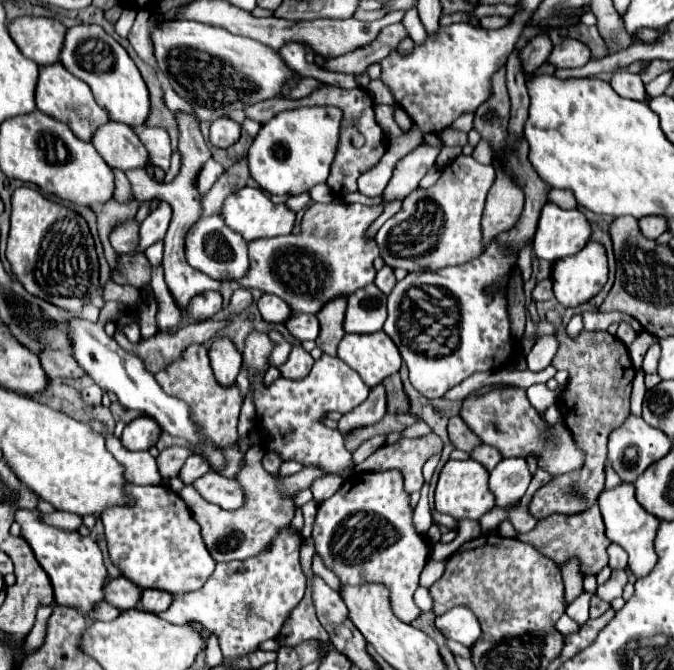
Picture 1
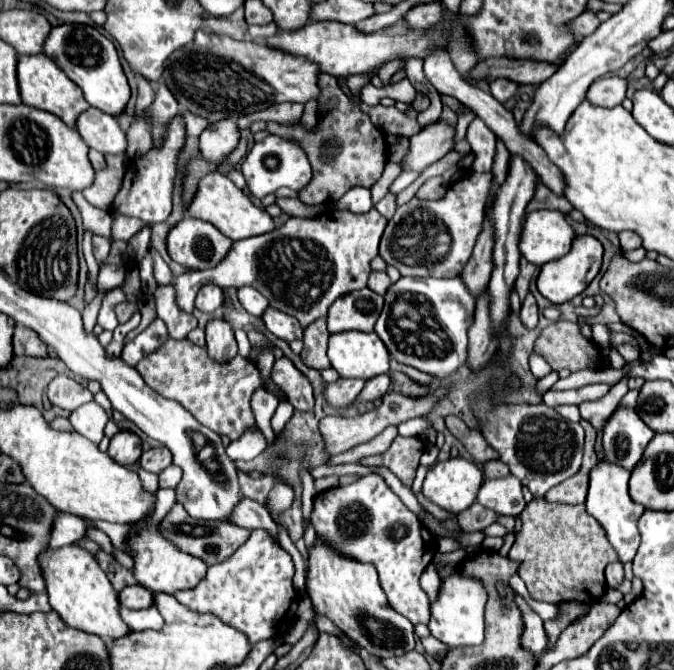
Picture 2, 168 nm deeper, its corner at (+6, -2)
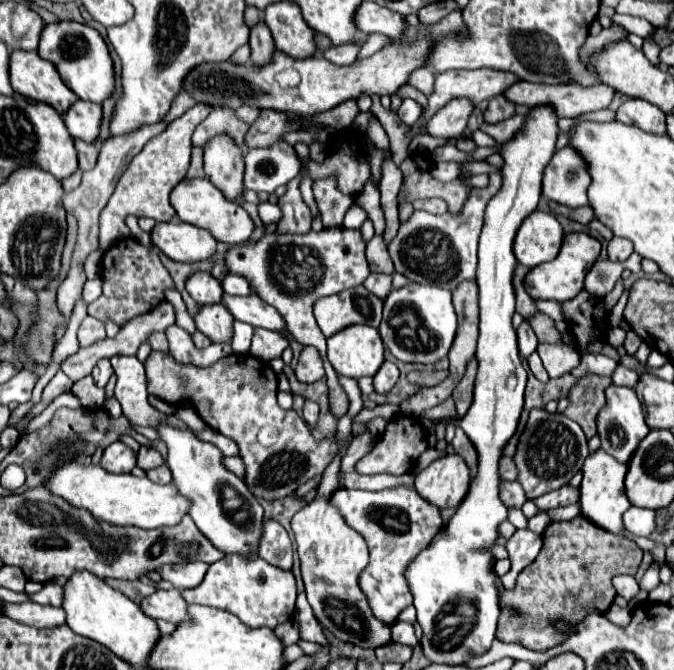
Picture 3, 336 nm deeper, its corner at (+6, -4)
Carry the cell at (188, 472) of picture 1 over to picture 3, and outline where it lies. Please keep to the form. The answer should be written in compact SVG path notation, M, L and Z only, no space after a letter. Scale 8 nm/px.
M162 465L162 467L156 467L156 469L152 469L152 471L148 471L146 473L154 483L160 483L160 485L168 485L170 481L172 481L172 475L170 475L170 469L166 467L166 465Z

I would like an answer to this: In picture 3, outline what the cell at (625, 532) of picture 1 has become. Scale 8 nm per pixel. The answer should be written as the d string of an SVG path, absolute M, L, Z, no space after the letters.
M598 449L596 453L592 453L586 461L584 461L584 477L582 477L582 483L580 483L580 507L582 507L582 515L600 525L602 529L618 535L618 537L624 537L624 521L622 521L622 515L628 511L628 507L632 505L626 497L626 491L624 491L624 477L626 477L626 471L628 467L618 463L612 455L604 453L602 449Z

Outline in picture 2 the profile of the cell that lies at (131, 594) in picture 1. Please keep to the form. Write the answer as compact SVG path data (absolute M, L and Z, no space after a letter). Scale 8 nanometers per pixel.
M132 585L120 591L120 603L128 609L148 609L154 605L154 591L142 585Z

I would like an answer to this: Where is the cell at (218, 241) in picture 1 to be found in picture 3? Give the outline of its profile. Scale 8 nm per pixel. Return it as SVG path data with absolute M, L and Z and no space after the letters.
M160 223L152 229L152 241L164 255L180 263L208 261L214 257L218 247L208 229L188 223Z

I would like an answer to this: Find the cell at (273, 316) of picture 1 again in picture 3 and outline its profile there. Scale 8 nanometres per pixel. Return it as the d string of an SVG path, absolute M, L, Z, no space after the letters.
M228 273L228 275L224 277L222 287L224 287L224 291L226 291L228 295L236 295L236 297L246 297L246 295L252 293L250 283L248 283L244 277L232 275L232 273Z

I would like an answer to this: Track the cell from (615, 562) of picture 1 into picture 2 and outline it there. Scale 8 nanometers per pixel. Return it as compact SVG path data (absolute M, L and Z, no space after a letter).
M616 561L616 563L610 563L606 567L606 583L610 589L618 589L620 583L624 581L624 571L622 571L622 563Z

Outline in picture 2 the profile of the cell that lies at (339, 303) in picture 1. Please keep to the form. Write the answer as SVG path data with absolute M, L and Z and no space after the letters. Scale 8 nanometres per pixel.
M320 317L316 319L316 323L310 323L308 329L304 331L304 349L300 351L300 359L304 365L312 367L312 369L328 369L330 361L326 355L326 347L328 347L328 329L326 329L326 319Z

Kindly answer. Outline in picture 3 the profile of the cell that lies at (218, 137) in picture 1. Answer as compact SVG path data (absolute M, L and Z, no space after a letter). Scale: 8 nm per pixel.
M228 135L212 137L204 147L204 171L206 177L230 199L242 203L242 171L244 151Z

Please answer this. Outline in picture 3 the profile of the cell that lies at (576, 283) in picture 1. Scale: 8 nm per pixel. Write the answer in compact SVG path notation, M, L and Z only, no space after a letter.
M568 233L564 235L564 243L562 249L558 253L558 257L554 261L536 265L528 275L526 275L526 291L534 297L534 299L544 299L544 301L570 301L572 297L576 297L582 289L584 289L584 279L588 275L588 271L592 269L592 265L596 263L600 255L600 241L590 237L588 233Z

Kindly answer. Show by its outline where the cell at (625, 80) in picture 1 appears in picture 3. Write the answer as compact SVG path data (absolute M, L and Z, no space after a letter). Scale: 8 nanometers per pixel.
M520 81L516 85L512 85L506 93L504 93L510 101L514 103L524 103L528 107L536 107L536 105L552 105L558 113L558 117L580 117L580 115L586 115L586 113L592 113L592 111L600 111L600 109L606 109L614 95L616 95L616 89L612 89L610 85L592 85L592 87L582 87L582 85L538 85L538 83L530 83L530 81Z

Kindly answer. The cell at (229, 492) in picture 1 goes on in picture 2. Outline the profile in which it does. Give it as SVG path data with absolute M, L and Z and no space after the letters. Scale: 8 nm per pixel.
M244 497L240 501L240 507L236 507L236 511L232 515L232 521L238 527L244 527L248 531L264 529L264 531L268 531L268 535L272 539L276 539L276 543L280 543L278 541L278 523L272 519L270 511L264 505L256 503L256 501L248 499L248 497Z

